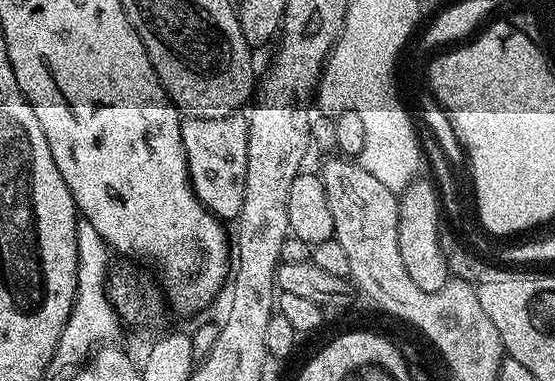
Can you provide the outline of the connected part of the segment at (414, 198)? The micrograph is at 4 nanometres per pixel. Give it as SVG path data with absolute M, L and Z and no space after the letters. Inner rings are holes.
M417 180L399 195L400 219L398 220L398 248L402 252L402 264L410 272L410 280L422 288L422 292L438 292L450 280L447 262L440 254L439 236L442 229L442 205L437 187L431 181Z

